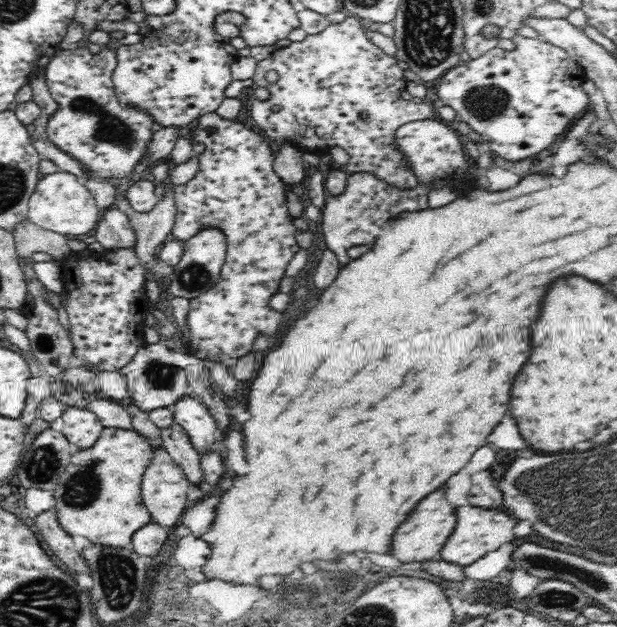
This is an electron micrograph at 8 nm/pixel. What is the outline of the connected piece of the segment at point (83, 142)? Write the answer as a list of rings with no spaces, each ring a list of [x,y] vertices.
[[[113,46],[103,49],[98,54],[90,54],[90,51],[84,48],[58,49],[53,58],[46,63],[46,68],[42,70],[48,90],[54,101],[58,103],[58,109],[48,120],[45,130],[47,138],[74,159],[82,161],[92,178],[98,177],[103,180],[108,180],[110,177],[119,180],[123,176],[128,176],[132,168],[140,162],[142,153],[156,129],[153,120],[144,111],[118,105],[113,91],[113,72],[116,65]]]

